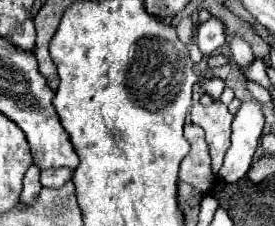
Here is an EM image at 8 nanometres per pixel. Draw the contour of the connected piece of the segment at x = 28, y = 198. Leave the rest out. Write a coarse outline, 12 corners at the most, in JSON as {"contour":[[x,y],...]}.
{"contour":[[32,165],[24,175],[20,205],[28,207],[42,191],[40,169]]}

